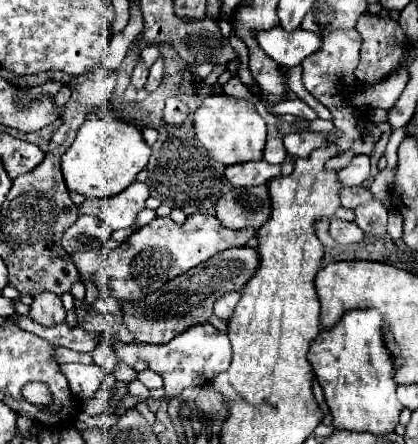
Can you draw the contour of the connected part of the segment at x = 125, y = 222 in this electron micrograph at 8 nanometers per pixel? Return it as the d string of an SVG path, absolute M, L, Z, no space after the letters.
M133 182L131 188L127 188L127 192L121 192L119 196L99 200L87 198L79 206L79 212L99 216L113 230L131 228L135 224L137 214L145 208L147 198L149 198L149 186L143 182Z

